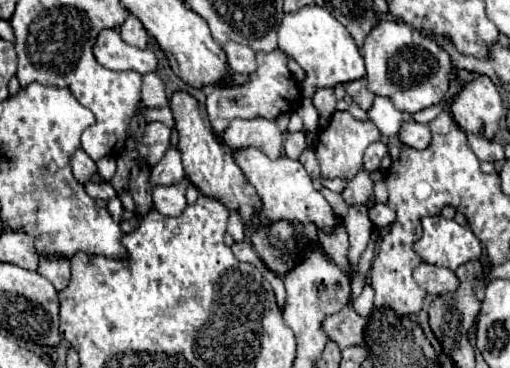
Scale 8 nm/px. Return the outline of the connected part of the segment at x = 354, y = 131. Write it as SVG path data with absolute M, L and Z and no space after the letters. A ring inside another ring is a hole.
M335 111L329 125L319 131L317 143L315 143L315 157L321 167L321 175L335 175L343 179L353 179L361 171L361 159L365 149L373 143L379 141L381 133L373 125L373 121L357 121L351 117L349 111Z

